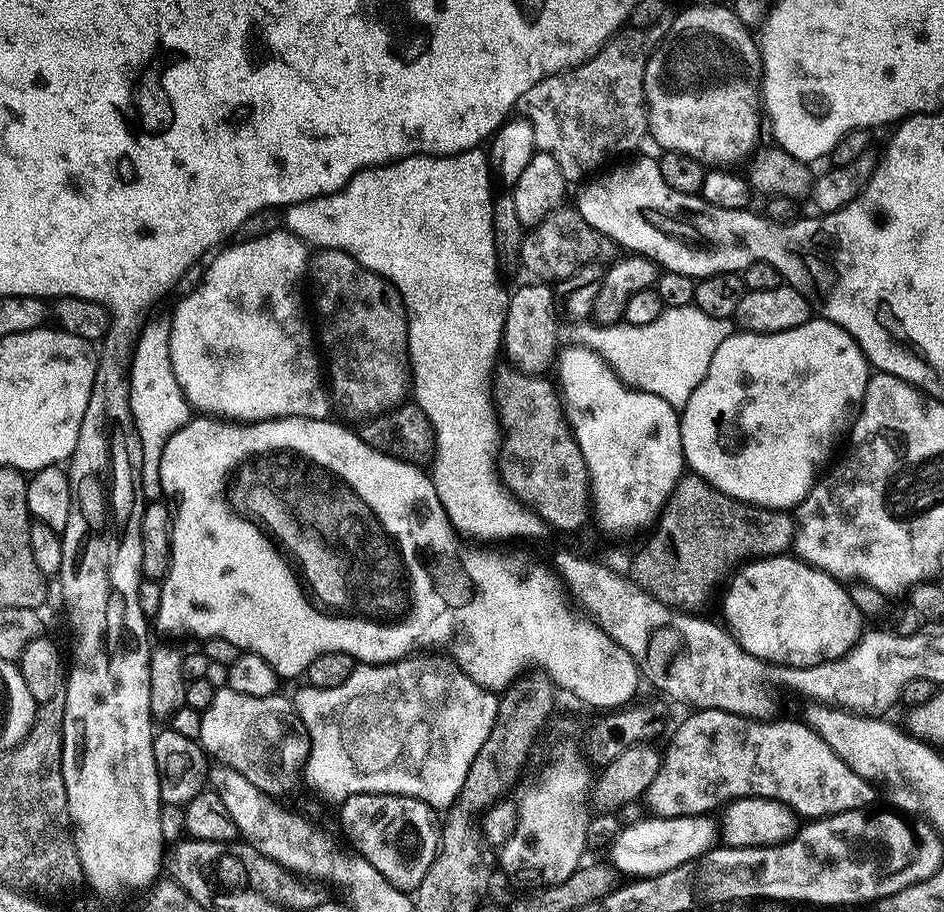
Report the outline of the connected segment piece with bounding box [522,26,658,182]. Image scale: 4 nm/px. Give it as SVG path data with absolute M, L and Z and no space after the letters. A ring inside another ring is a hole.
M635 26L621 30L596 55L581 61L575 67L546 76L534 86L530 86L530 90L526 90L522 112L534 126L536 147L539 151L551 153L558 162L565 181L583 181L597 170L603 169L609 162L620 158L615 156L620 156L623 152L635 153L635 148L643 142L644 136L646 140L649 135L648 106L644 98L644 71L658 40L654 32Z

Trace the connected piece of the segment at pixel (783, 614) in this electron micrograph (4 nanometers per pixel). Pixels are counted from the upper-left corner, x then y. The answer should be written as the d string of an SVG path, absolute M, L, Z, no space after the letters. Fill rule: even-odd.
M781 554L779 556L765 556L763 558L753 558L743 566L735 569L736 577L728 584L728 589L724 592L724 620L732 637L737 640L742 646L742 650L746 650L750 654L754 654L754 658L759 660L765 660L767 664L779 664L785 668L809 668L814 666L818 662L826 662L827 660L833 660L839 656L844 656L852 649L860 638L862 631L862 625L860 625L860 619L862 619L862 613L858 606L851 601L850 594L847 587L835 576L826 574L822 570L818 570L814 566L810 566L792 554Z

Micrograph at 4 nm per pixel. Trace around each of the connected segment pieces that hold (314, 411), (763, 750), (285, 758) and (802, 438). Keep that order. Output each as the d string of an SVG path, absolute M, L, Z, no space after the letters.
M287 230L233 245L211 257L212 265L208 272L206 268L200 285L183 297L184 301L170 319L172 337L168 345L178 386L197 413L233 422L277 420L283 416L325 419L331 413L328 411L334 400L325 385L323 388L316 384L314 377L308 376L308 367L315 362L316 352L308 345L304 292L300 289L300 283L310 272L309 245Z
M709 708L689 713L677 726L668 749L663 749L658 775L648 787L646 801L655 815L702 816L711 813L711 808L747 796L777 800L788 805L800 818L833 816L871 805L873 785L854 774L854 770L850 770L850 766L846 766L846 762L842 762L842 758L838 758L830 746L826 746L824 739L799 719L753 718Z
M230 687L217 688L208 709L200 713L198 743L215 763L225 764L227 768L238 770L238 774L242 774L246 782L254 782L258 790L269 794L284 792L295 782L296 776L298 780L304 763L308 761L310 750L308 731L289 697L287 700L283 694L277 694L266 698L250 698L246 694L238 694L238 690Z
M813 318L807 320L802 326L794 326L790 330L781 332L733 331L732 336L726 338L726 342L718 346L718 350L714 350L714 358L710 358L710 370L706 370L706 378L698 382L694 394L690 394L690 402L686 402L683 408L679 409L684 463L695 475L701 476L706 483L722 490L722 494L730 498L742 500L759 508L795 509L808 497L808 492L816 483L821 469L833 459L832 451L835 450L836 443L840 439L843 441L846 433L855 424L856 415L859 414L860 406L864 403L869 375L870 365L868 359L862 354L858 342L854 342L854 338L850 338L850 334L842 330L842 326L823 318Z

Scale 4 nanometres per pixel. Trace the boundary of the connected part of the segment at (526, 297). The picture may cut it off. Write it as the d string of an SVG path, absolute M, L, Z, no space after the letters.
M548 282L524 284L517 292L513 291L508 298L506 322L504 323L503 355L508 355L513 365L522 372L544 374L553 367L558 354L560 324L556 320L558 296L552 293L553 285Z

